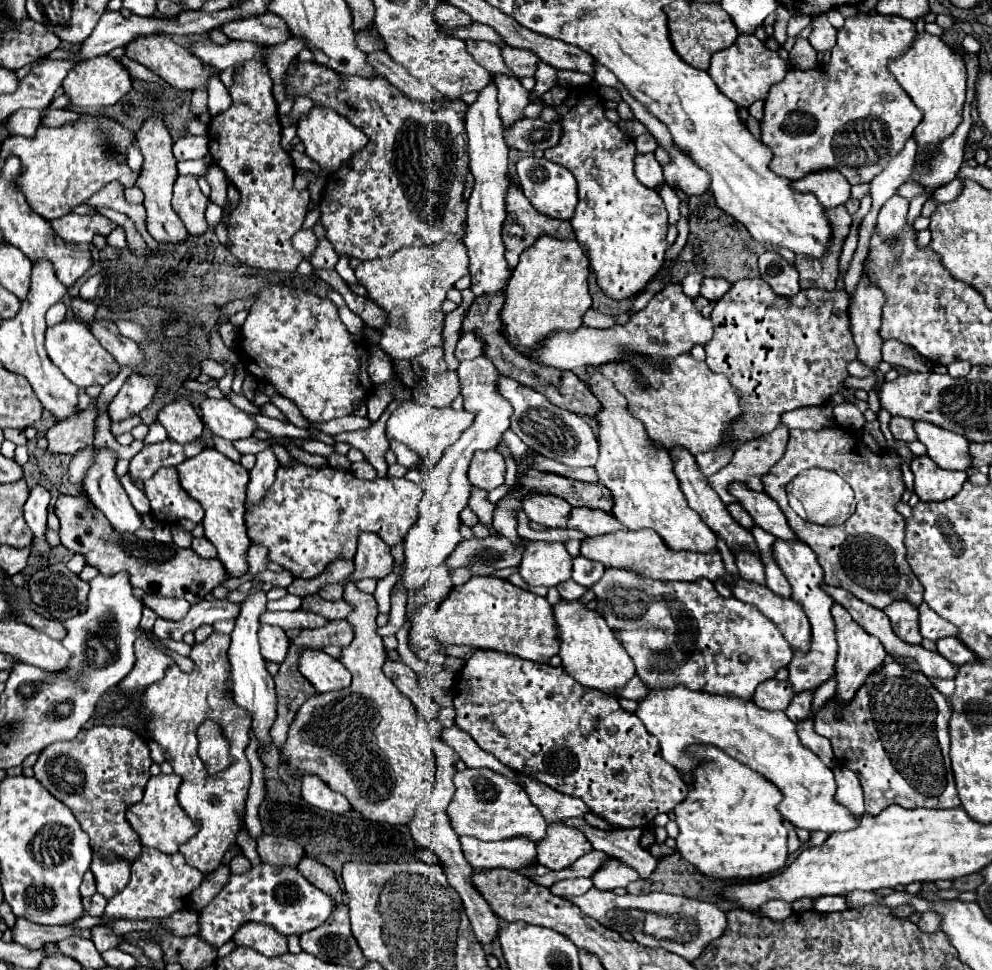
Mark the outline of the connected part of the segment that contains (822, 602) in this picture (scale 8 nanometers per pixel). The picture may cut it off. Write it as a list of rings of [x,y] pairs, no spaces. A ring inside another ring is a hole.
[[[776,540],[774,544],[774,558],[778,560],[778,566],[782,568],[782,572],[786,574],[790,586],[792,586],[792,600],[798,600],[804,608],[804,614],[810,620],[810,628],[812,628],[812,638],[810,638],[810,648],[808,652],[800,650],[793,651],[793,657],[788,664],[788,682],[792,684],[794,694],[800,692],[808,692],[808,690],[816,690],[818,686],[822,686],[826,680],[830,680],[834,676],[834,662],[836,662],[836,626],[830,614],[830,608],[834,604],[834,598],[830,594],[826,594],[822,590],[824,584],[824,572],[814,556],[814,552],[810,550],[810,546],[802,544],[800,540],[786,544],[782,540]]]

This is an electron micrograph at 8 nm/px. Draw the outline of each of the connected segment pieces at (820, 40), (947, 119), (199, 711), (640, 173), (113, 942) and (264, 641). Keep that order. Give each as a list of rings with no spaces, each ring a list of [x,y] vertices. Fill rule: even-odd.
[[[826,14],[812,18],[812,34],[808,36],[808,42],[812,44],[814,50],[832,50],[836,44],[836,30],[828,22]]]
[[[918,32],[906,56],[902,54],[898,56],[898,60],[896,58],[890,60],[888,66],[890,72],[896,76],[896,80],[900,82],[900,86],[908,92],[912,102],[924,112],[922,122],[914,130],[914,138],[918,146],[930,146],[932,152],[916,156],[912,170],[912,182],[916,182],[918,176],[928,170],[930,160],[938,154],[940,142],[948,138],[962,120],[962,106],[966,98],[966,66],[964,60],[958,54],[954,56],[954,52],[942,42],[942,38],[932,36],[928,32],[922,34]]]
[[[212,632],[204,642],[196,642],[192,646],[192,652],[190,652],[190,660],[194,662],[192,672],[182,672],[176,664],[172,664],[166,670],[166,676],[162,680],[158,680],[152,686],[148,686],[148,690],[144,694],[142,714],[140,714],[140,716],[146,718],[144,726],[152,732],[152,738],[164,750],[166,760],[174,768],[174,774],[182,776],[182,786],[178,790],[178,800],[180,800],[180,806],[186,810],[186,814],[192,820],[194,818],[198,820],[200,830],[188,842],[180,844],[180,854],[186,858],[186,864],[190,864],[192,868],[200,870],[202,874],[214,872],[220,866],[220,860],[224,858],[224,854],[230,850],[230,846],[236,844],[236,834],[240,832],[240,822],[242,822],[242,816],[244,816],[244,804],[246,804],[248,786],[250,786],[250,764],[246,760],[244,750],[246,750],[246,744],[248,744],[248,730],[252,726],[252,718],[250,718],[250,712],[246,712],[244,708],[240,708],[232,700],[232,692],[230,692],[230,664],[228,664],[228,654],[226,654],[228,646],[230,646],[230,636],[228,634],[220,634],[220,632]],[[206,718],[220,720],[222,732],[224,732],[224,736],[230,742],[230,754],[236,758],[236,762],[228,770],[222,770],[218,774],[208,774],[204,764],[202,764],[202,760],[196,754],[196,750],[198,750],[196,728]]]
[[[636,154],[636,158],[634,158],[634,172],[636,172],[636,178],[638,178],[646,188],[658,190],[660,186],[666,184],[662,166],[660,166],[658,160],[654,158],[654,154]]]
[[[94,926],[92,928],[92,942],[96,944],[96,948],[100,952],[106,952],[110,948],[116,948],[124,938],[114,934],[114,930],[110,926]]]
[[[260,626],[258,636],[260,636],[262,656],[268,662],[282,664],[282,660],[288,654],[288,646],[290,646],[286,632],[282,628],[276,628],[276,626]]]

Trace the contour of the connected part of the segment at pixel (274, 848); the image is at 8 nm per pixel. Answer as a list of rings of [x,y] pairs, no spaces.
[[[262,834],[258,838],[258,854],[262,862],[274,866],[298,866],[304,856],[304,848],[290,838]]]

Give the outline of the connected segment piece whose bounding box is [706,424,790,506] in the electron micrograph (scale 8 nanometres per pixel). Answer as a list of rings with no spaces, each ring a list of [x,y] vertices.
[[[780,424],[778,428],[774,428],[774,432],[764,434],[756,440],[750,440],[746,446],[742,446],[742,448],[738,448],[738,452],[734,452],[728,466],[724,466],[722,470],[718,470],[710,478],[706,478],[708,484],[716,490],[716,494],[722,498],[722,502],[726,506],[738,502],[738,498],[734,498],[728,492],[730,484],[734,484],[734,482],[748,484],[748,476],[762,478],[764,474],[768,474],[770,468],[782,458],[788,438],[790,438],[788,426]]]

